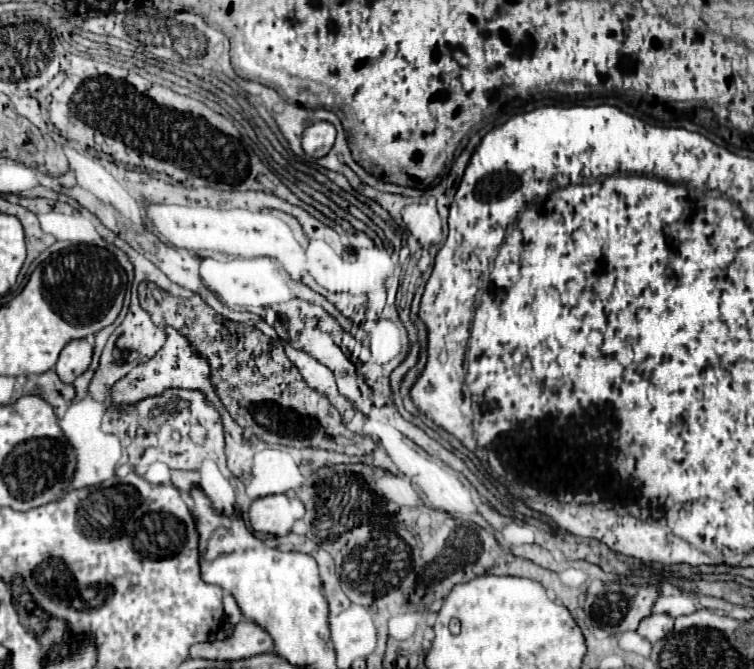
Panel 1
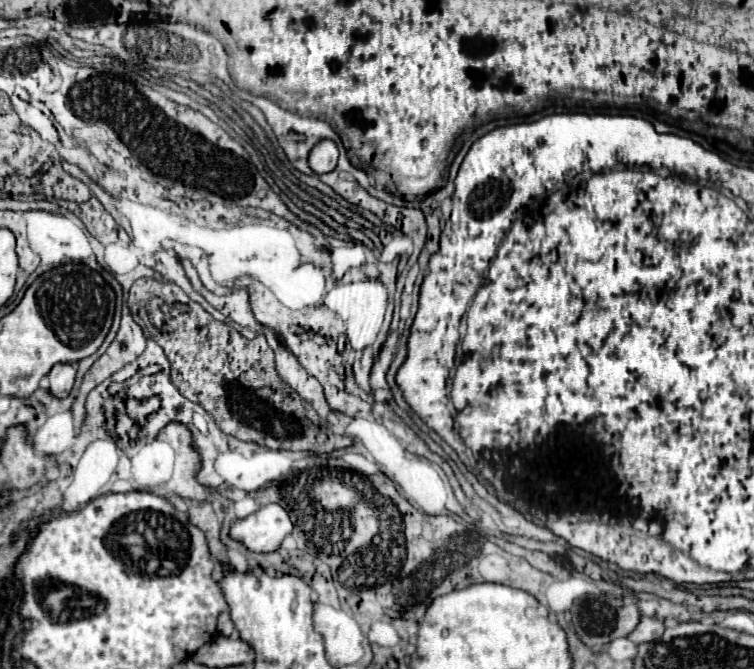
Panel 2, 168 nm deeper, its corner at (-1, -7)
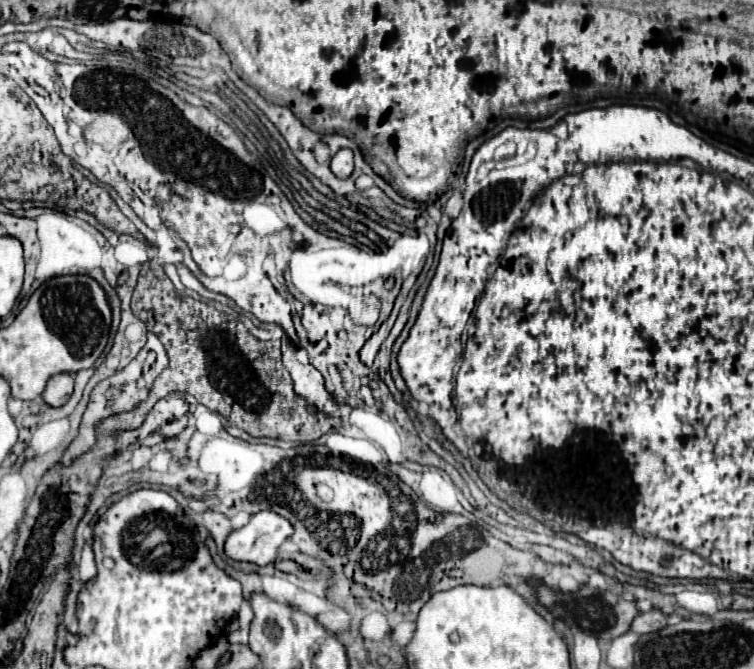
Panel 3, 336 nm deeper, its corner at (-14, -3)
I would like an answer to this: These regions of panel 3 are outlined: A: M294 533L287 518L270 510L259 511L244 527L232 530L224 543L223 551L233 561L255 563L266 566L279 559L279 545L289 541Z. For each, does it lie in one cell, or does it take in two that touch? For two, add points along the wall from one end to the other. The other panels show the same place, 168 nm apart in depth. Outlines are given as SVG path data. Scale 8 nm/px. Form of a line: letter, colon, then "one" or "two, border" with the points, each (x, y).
A: one

